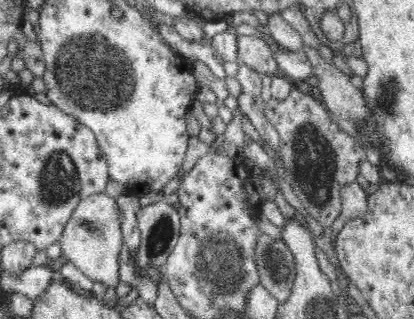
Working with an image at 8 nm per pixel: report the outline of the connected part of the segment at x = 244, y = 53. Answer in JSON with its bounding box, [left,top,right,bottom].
[228,26,280,75]

